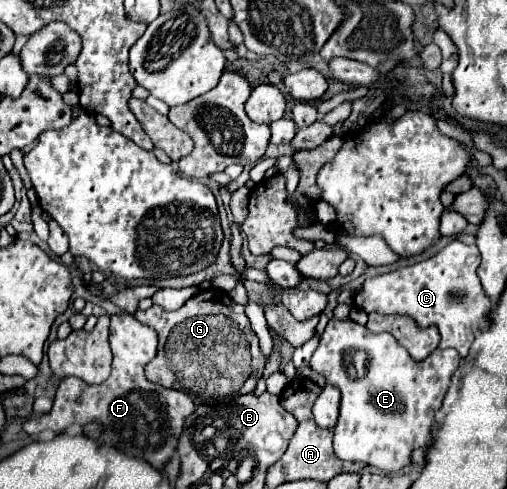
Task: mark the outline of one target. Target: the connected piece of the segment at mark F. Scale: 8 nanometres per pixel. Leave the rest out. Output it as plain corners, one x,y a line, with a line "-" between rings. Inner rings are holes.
129,314
111,316
109,344
113,350
113,370
111,376
97,386
85,384
77,378
65,378
53,400
49,414
33,416
23,424
23,430
29,436
39,436
43,430
63,434
69,426
79,424
99,424
103,426
101,440
115,446
127,456
141,458
153,468
163,472
165,464
177,454
179,436
185,428
185,420
195,412
193,400
173,388
163,388
145,378
145,366
157,354
157,332

